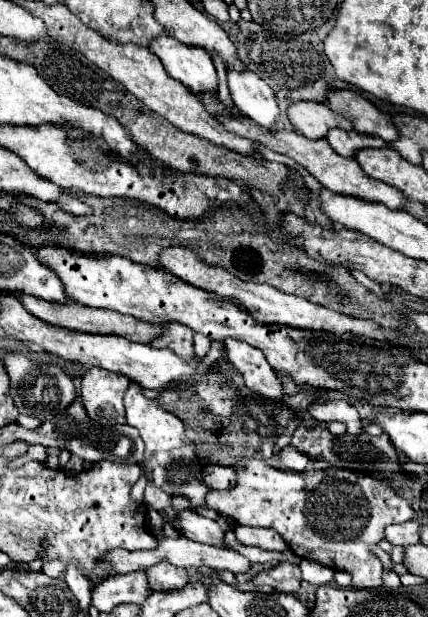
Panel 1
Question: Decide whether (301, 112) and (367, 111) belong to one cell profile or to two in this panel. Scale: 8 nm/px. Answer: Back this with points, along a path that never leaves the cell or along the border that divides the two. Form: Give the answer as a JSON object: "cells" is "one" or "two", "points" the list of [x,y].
{"cells":"two","points":[[328,104],[332,111],[335,111],[336,113],[339,113],[342,117],[348,119],[348,121],[350,121],[350,123],[354,125],[355,130]]}

